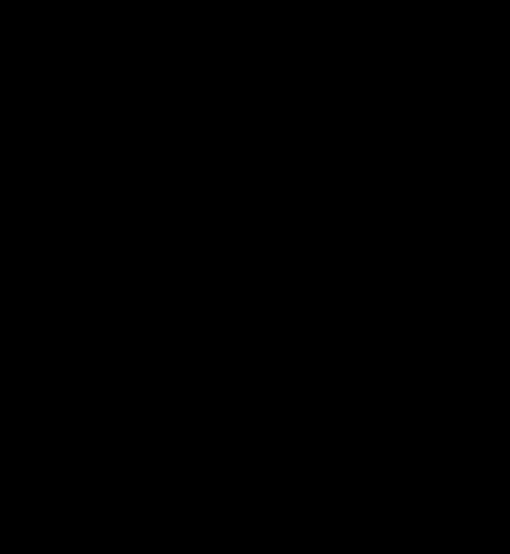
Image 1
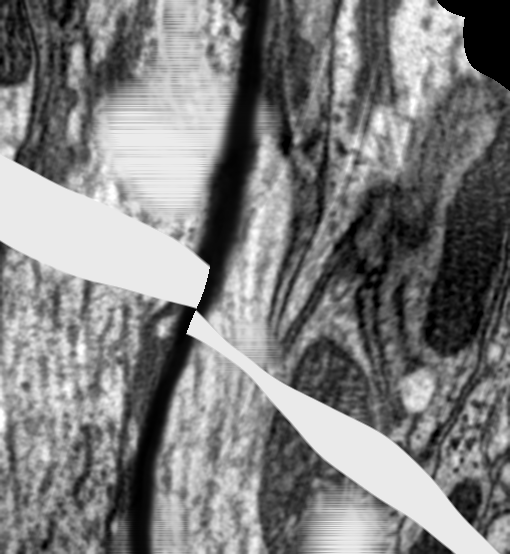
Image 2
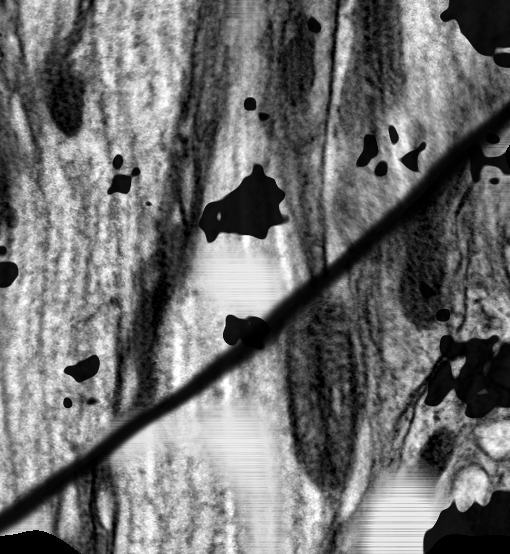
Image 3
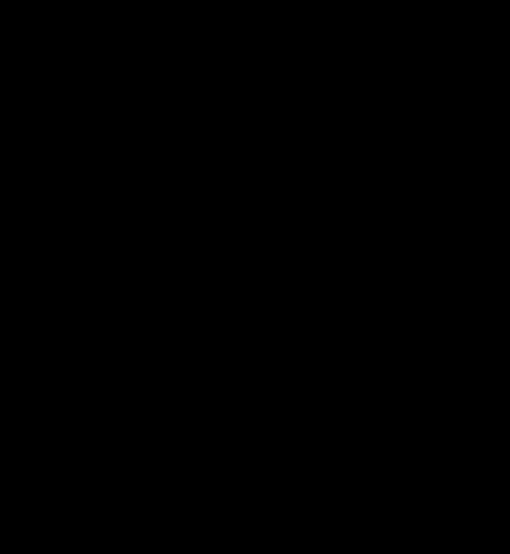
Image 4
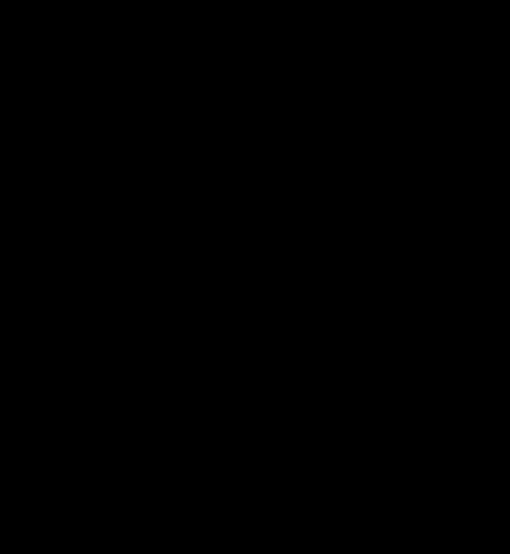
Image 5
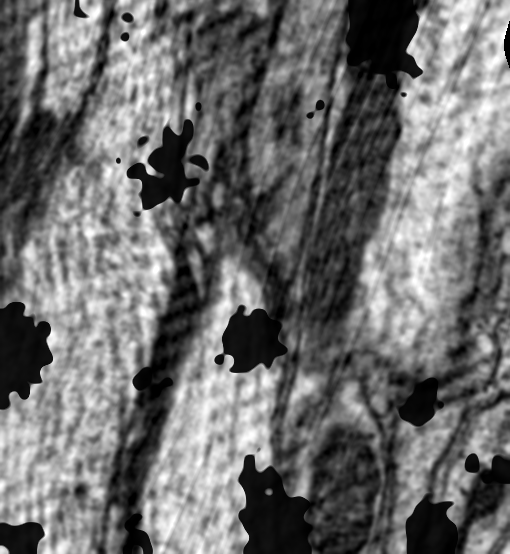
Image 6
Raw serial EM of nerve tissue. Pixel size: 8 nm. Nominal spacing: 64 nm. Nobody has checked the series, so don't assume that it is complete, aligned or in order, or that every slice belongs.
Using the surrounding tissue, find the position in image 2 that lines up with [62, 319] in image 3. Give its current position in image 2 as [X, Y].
[67, 388]

